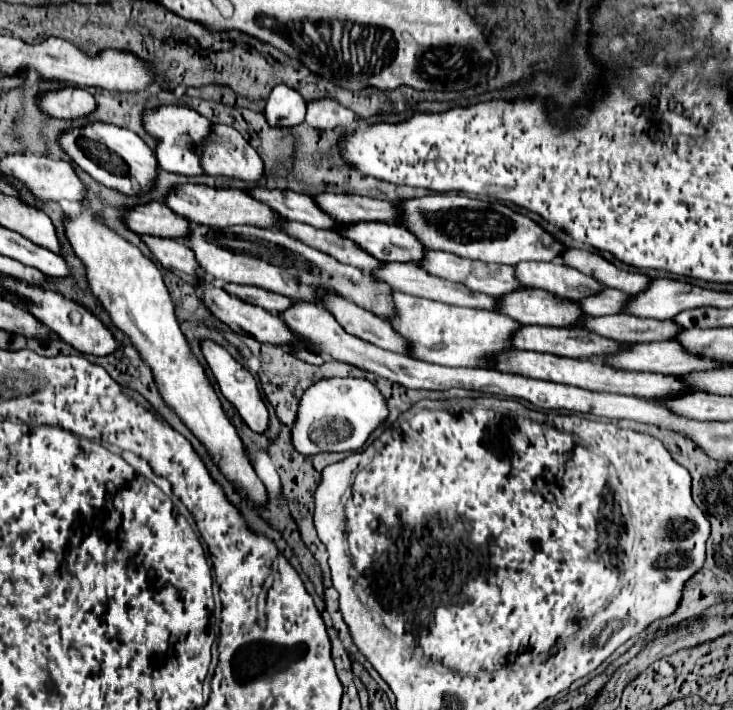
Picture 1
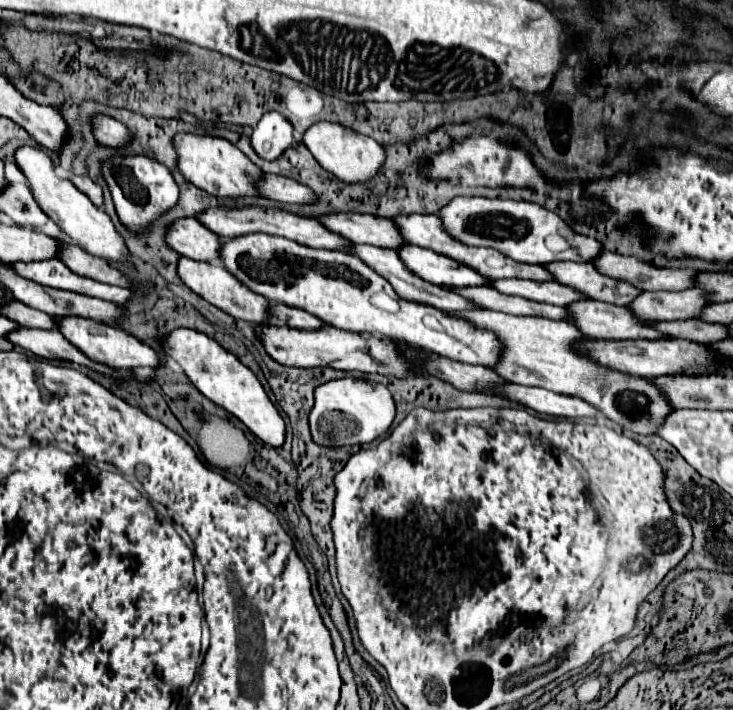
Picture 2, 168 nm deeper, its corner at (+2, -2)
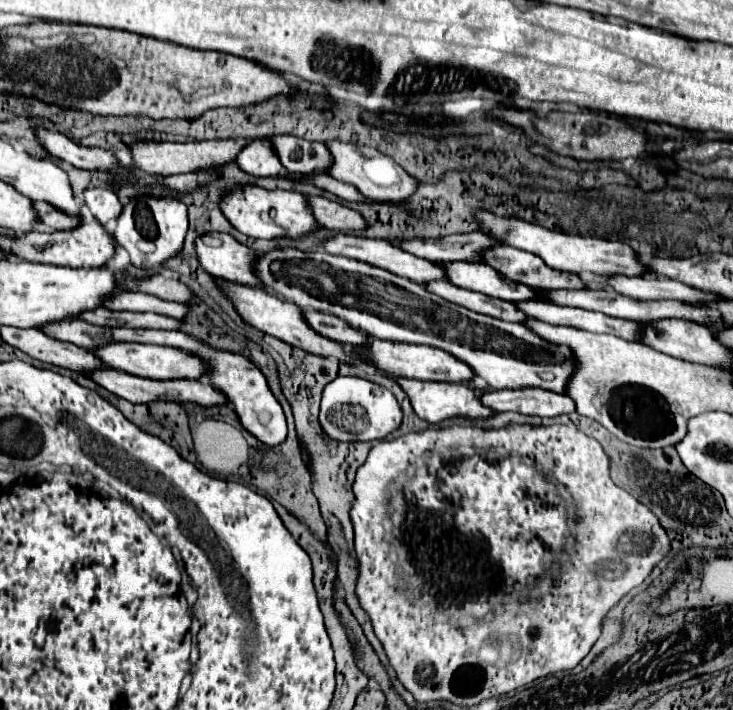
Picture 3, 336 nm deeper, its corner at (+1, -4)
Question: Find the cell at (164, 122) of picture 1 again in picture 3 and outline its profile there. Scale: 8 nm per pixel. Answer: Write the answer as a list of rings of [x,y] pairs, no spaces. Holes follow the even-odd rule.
[[[237,185],[231,189],[225,199],[221,199],[221,211],[229,219],[229,223],[255,239],[275,239],[275,237],[299,237],[307,231],[315,231],[319,223],[313,219],[311,209],[305,203],[305,197],[295,191],[283,189],[261,189],[255,185]]]

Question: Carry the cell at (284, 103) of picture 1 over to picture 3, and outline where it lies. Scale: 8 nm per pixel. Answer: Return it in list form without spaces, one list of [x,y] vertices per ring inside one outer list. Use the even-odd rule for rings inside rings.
[[[263,139],[251,141],[237,157],[237,163],[243,171],[259,177],[267,175],[279,175],[283,171],[283,165],[279,165],[279,157],[275,157],[275,149],[267,145]]]

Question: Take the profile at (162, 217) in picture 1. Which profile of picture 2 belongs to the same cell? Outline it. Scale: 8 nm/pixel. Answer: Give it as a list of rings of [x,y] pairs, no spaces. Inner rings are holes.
[[[178,219],[170,227],[166,241],[174,251],[194,261],[210,263],[220,257],[220,237],[198,219]]]

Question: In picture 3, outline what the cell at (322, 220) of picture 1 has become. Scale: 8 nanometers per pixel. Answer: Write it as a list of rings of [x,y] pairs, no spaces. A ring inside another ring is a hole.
[[[481,231],[459,233],[435,241],[419,237],[413,237],[411,241],[399,241],[399,237],[393,237],[389,239],[389,243],[399,245],[399,249],[407,249],[407,253],[413,253],[429,261],[481,261],[479,253],[487,247],[497,245],[495,239]]]

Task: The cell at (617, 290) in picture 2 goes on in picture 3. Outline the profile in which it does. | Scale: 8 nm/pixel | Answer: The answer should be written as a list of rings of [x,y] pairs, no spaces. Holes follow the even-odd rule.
[[[653,275],[647,277],[607,277],[607,287],[623,293],[625,297],[635,297],[637,301],[655,301],[655,299],[677,299],[685,303],[695,301],[709,301],[717,295],[681,285],[679,281],[671,279],[657,279]]]

